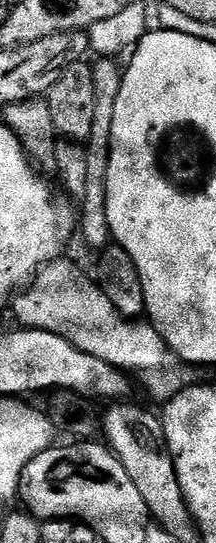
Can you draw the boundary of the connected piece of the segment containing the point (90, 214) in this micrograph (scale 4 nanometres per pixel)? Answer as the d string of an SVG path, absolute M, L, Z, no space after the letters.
M98 57L92 63L95 76L95 120L91 123L91 136L84 143L87 152L87 192L79 199L79 234L85 237L85 242L94 252L100 252L110 245L111 231L107 224L107 164L111 161L111 142L113 141L113 121L115 120L115 100L119 100L119 88L123 88L121 79L123 70L112 58Z

